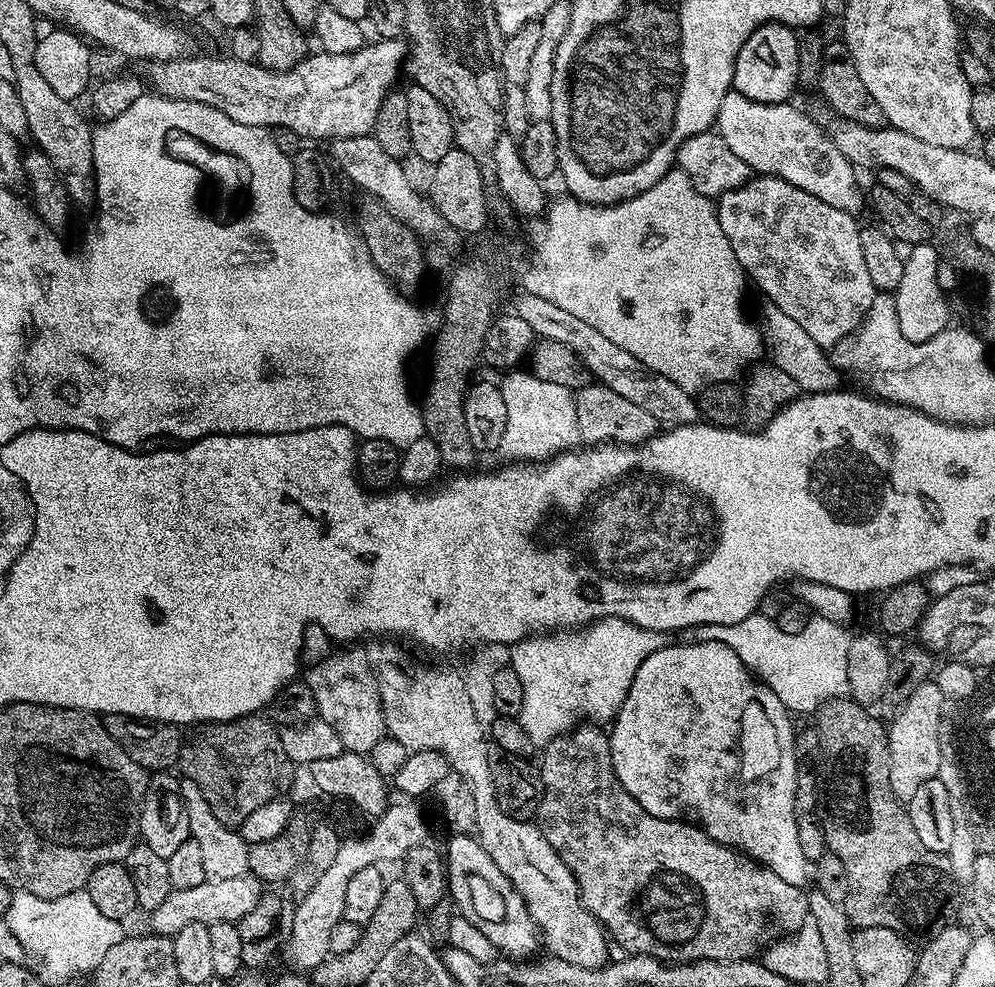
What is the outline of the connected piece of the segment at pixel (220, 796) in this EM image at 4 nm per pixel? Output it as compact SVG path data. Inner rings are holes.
M253 714L237 720L223 720L189 727L181 742L178 768L184 771L183 779L198 782L202 798L206 798L210 810L214 810L214 818L218 818L218 822L222 822L228 828L236 830L246 817L254 810L258 810L258 806L281 799L287 793L284 791L292 784L294 763L283 749L277 725L263 715Z

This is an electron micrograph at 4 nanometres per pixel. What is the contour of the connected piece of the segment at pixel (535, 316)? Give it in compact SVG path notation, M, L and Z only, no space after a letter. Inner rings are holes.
M529 291L522 292L515 300L513 311L531 327L533 335L539 339L561 342L574 350L597 383L604 384L622 398L642 406L642 410L654 414L661 425L695 424L701 419L697 397L693 393L684 392L678 382L670 382L670 378L662 378L662 374L650 370L650 366L646 366L643 360L624 350L622 346L615 345L610 338L603 336L594 326L587 325L582 318L575 317L568 310Z

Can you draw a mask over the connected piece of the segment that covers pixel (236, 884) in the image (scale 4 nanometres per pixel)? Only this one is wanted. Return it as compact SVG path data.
M251 874L221 880L207 879L202 886L194 886L190 890L173 890L162 906L151 909L151 931L157 936L173 937L178 930L182 930L182 926L190 926L190 922L207 925L227 920L238 922L254 908L254 902L258 902L261 894L261 881Z

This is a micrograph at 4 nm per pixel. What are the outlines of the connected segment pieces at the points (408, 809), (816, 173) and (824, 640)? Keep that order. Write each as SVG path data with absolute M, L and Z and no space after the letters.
M412 798L400 803L404 804L389 803L382 815L371 821L372 829L365 836L356 836L353 840L345 839L333 864L323 872L322 878L318 878L318 882L314 882L314 886L310 886L300 903L291 909L292 925L288 928L288 941L285 944L283 941L282 944L282 956L284 952L293 969L313 970L329 957L330 930L334 930L334 926L338 926L338 922L344 919L346 886L358 870L383 865L383 860L399 861L414 846L429 839L424 812L416 805L419 803Z
M729 90L722 98L722 106L716 115L715 131L725 139L734 154L746 162L753 173L761 176L777 176L780 180L790 182L790 186L798 186L798 190L806 190L806 194L814 194L814 198L822 198L829 206L837 210L846 210L853 214L859 213L859 208L866 204L866 196L860 193L860 184L856 181L857 169L834 146L834 142L828 136L823 127L820 128L800 108L795 108L795 103L763 104L754 102L734 90Z
M813 615L798 634L784 633L784 672L780 672L778 698L791 713L815 713L828 700L849 695L847 659L853 635L843 623Z

